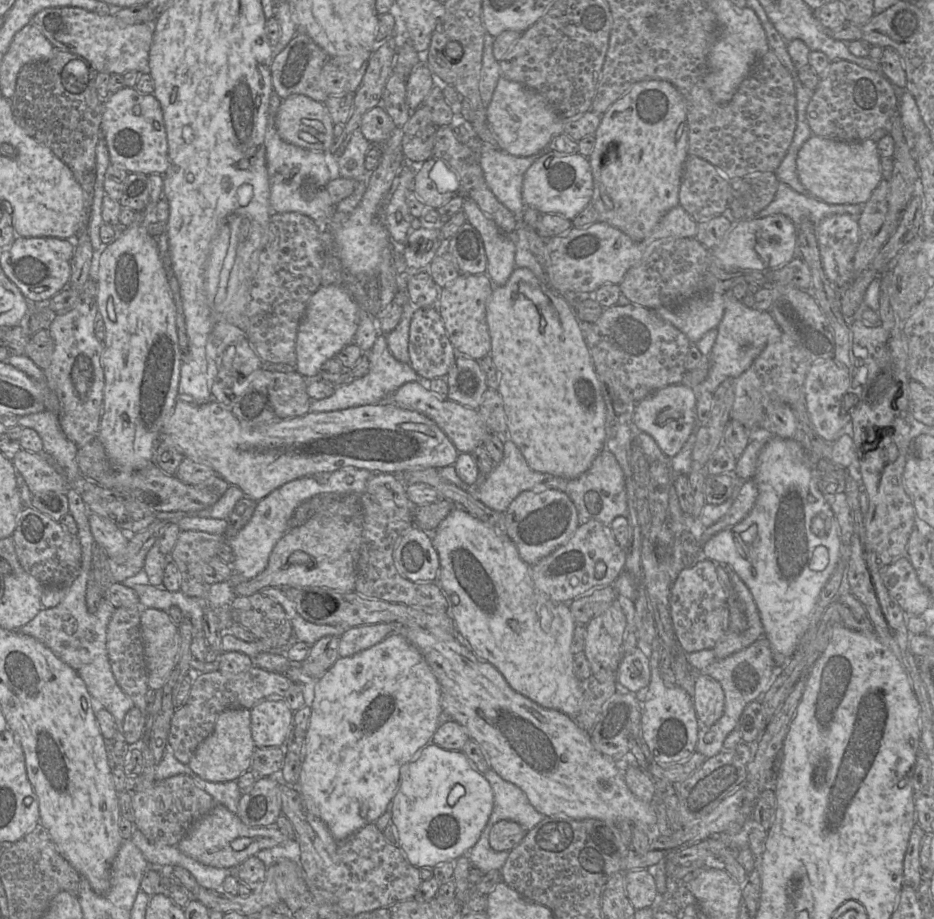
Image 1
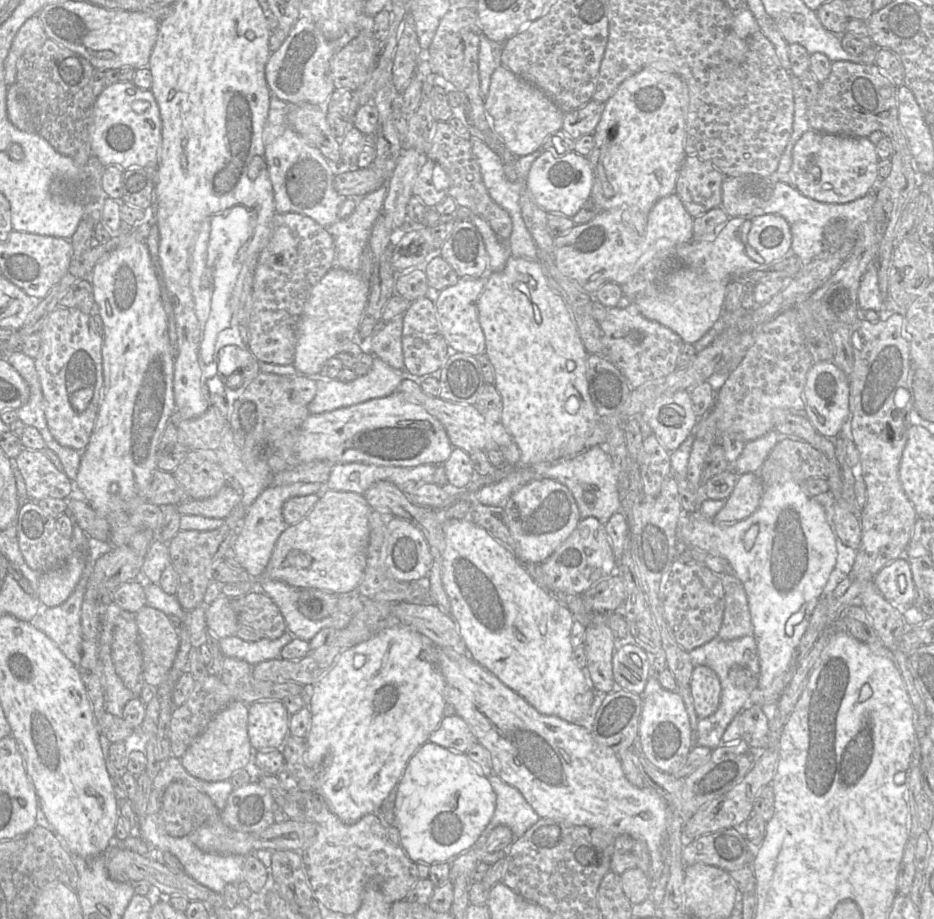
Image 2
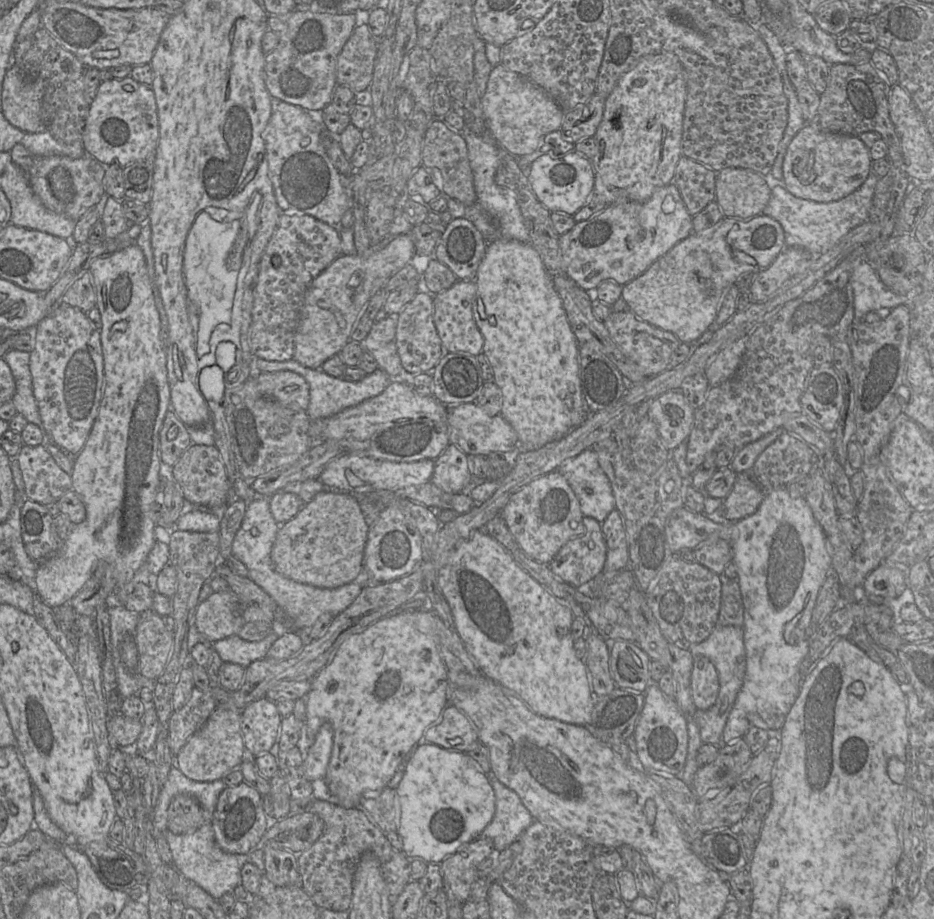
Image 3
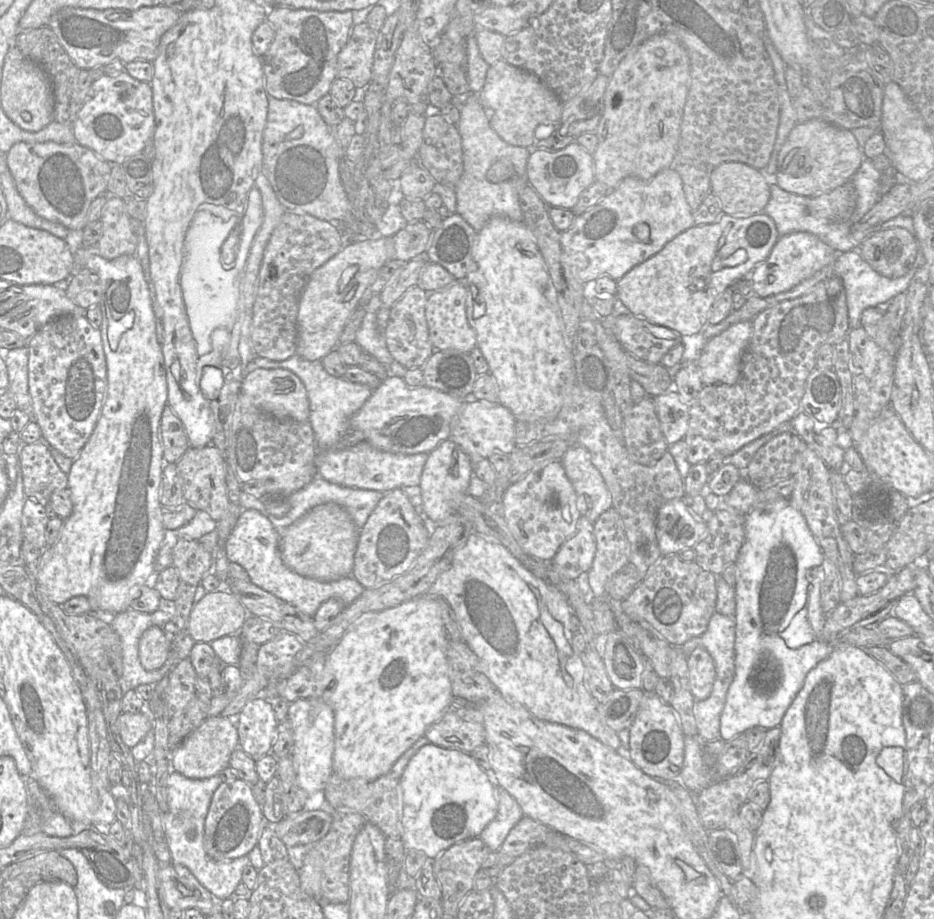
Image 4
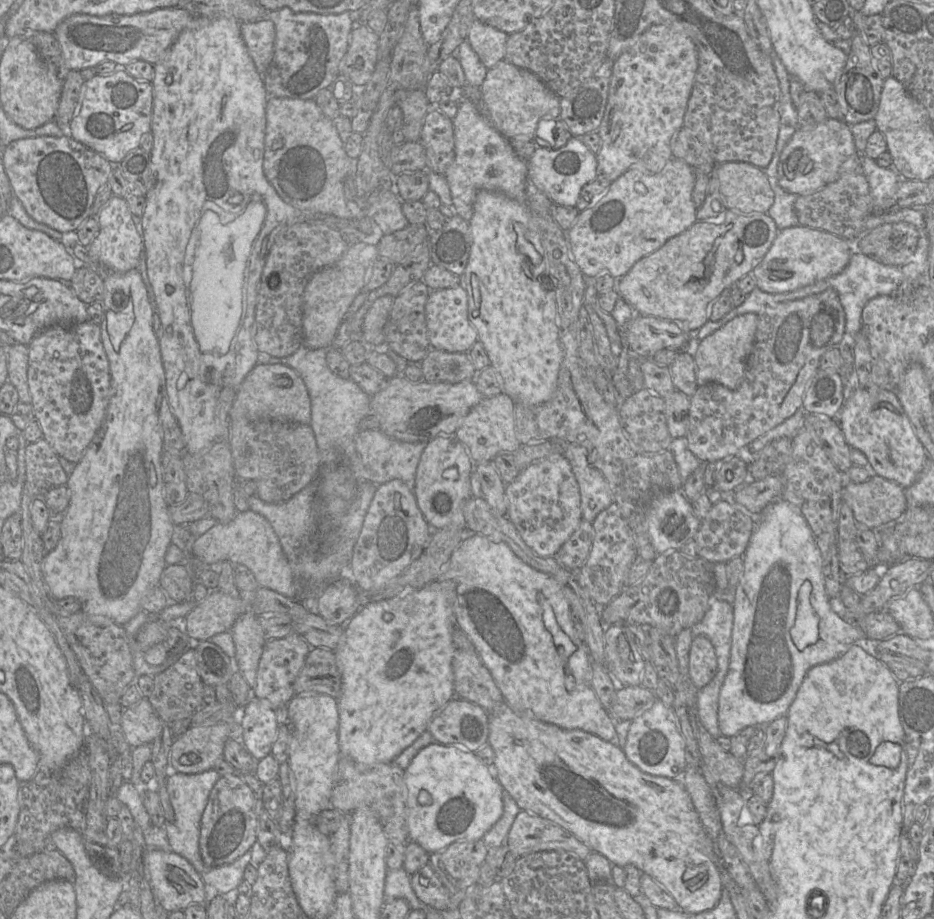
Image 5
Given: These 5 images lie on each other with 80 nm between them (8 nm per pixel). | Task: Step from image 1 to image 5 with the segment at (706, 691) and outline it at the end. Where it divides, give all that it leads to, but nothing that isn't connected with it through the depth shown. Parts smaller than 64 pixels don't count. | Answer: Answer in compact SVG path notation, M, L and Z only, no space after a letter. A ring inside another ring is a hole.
M704 635L695 636L689 652L689 674L697 689L708 685L717 672L717 656L711 641Z

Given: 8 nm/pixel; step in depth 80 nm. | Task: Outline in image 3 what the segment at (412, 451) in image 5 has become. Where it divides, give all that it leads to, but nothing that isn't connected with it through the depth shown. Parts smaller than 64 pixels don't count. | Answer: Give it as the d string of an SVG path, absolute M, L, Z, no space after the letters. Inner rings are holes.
M258 359L255 361L255 371L289 371L301 375L309 384L310 402L306 411L311 420L328 418L345 410L346 408L353 407L369 398L375 397L383 392L383 390L393 380L393 378L390 378L383 370L377 368L373 373L367 374L362 380L350 382L342 379L342 377L334 378L329 376L321 369L310 369L302 366L294 359L284 362ZM345 454L331 460L319 480L331 491L367 494L378 490L401 493L407 487L418 486L430 481L434 471L434 460L416 462L392 462L374 459L360 454Z

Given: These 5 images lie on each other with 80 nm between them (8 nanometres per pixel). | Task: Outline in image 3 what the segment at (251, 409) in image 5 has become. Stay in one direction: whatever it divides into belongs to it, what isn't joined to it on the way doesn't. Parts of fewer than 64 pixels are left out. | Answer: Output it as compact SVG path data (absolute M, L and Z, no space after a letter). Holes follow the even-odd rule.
M264 372L256 376L261 394L274 399L282 406L294 411L306 411L310 402L307 381L299 374L285 372Z

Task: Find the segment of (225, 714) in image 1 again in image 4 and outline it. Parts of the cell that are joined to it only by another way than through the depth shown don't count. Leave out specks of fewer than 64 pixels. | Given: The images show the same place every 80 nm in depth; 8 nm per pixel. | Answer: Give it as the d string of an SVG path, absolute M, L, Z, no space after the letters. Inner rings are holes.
M207 717L177 748L172 750L171 766L173 771L187 778L210 778L229 766L231 754L238 747L240 747L239 736L235 718Z

